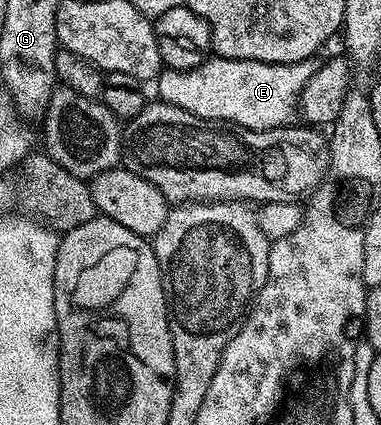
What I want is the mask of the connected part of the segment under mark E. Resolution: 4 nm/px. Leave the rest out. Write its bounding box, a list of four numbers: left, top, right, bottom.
[158,57,316,131]

